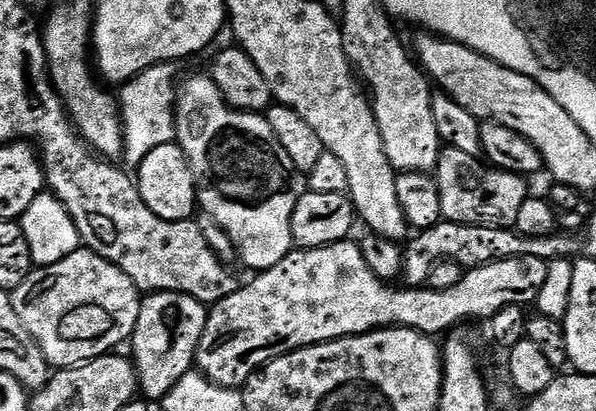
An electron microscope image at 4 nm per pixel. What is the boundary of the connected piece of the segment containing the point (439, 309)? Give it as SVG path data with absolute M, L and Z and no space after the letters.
M347 238L323 248L292 250L267 272L257 273L251 284L243 283L232 294L228 294L228 298L217 301L209 309L204 334L194 355L197 371L204 373L222 388L241 389L248 382L248 378L252 378L252 374L262 371L276 358L294 352L297 348L307 348L345 336L359 336L365 332L375 332L377 328L411 328L428 337L438 338L441 332L446 332L453 324L460 323L462 315L470 320L486 322L504 306L533 305L548 279L547 261L521 256L469 269L463 275L462 283L451 288L392 288L396 286L383 282L369 268L364 260L361 243L353 244L352 241L353 239Z

